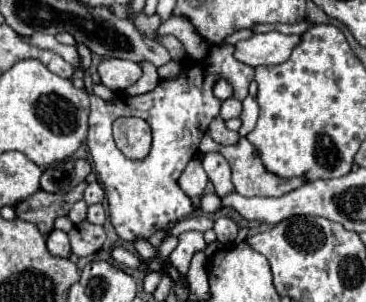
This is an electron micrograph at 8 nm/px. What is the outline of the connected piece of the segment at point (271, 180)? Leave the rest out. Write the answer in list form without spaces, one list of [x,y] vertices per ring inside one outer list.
[[[209,135],[201,141],[201,153],[213,153],[219,151],[231,165],[233,171],[233,185],[235,191],[243,197],[281,197],[293,189],[297,189],[303,179],[281,179],[269,171],[265,171],[263,163],[255,157],[253,145],[241,137],[235,145],[221,145]]]

